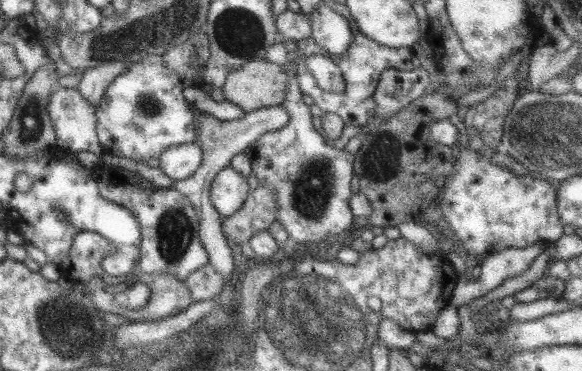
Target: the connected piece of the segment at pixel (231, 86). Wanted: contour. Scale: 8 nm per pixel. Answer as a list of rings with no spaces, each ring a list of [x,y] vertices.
[[[264,58],[247,61],[231,71],[222,89],[226,100],[250,112],[282,104],[288,80],[284,66]]]

